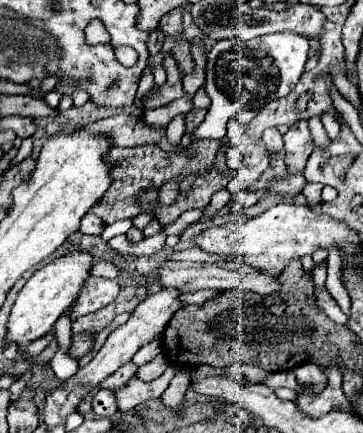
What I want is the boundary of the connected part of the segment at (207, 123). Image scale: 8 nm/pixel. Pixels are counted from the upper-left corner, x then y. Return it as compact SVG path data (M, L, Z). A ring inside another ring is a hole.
M275 32L247 42L235 42L235 38L215 42L213 48L207 52L205 66L205 90L211 98L211 106L205 120L191 134L183 134L181 146L189 148L193 142L205 138L223 140L225 122L239 110L261 110L267 102L287 96L299 82L307 58L309 40L295 32Z

